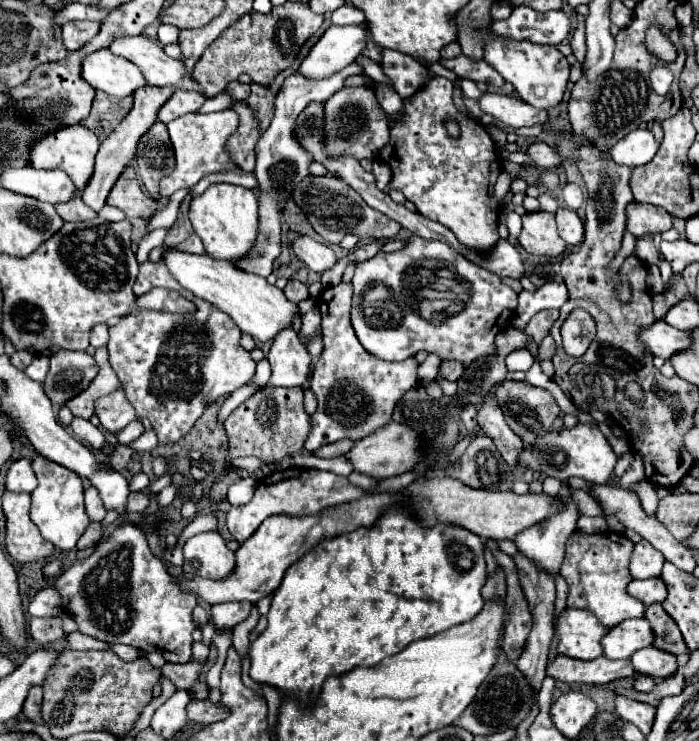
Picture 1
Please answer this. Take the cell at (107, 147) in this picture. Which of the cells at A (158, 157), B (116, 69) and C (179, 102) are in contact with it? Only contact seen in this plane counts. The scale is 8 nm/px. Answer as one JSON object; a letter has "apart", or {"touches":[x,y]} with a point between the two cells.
{"A":{"touches":[140,140]},"B":{"touches":[140,88]},"C":{"touches":[164,104]}}

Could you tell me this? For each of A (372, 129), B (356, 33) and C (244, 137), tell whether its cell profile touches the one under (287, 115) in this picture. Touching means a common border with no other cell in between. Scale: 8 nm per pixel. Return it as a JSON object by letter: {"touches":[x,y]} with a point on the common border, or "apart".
{"A":{"touches":[332,94]},"B":{"touches":[324,77]},"C":{"touches":[255,153]}}

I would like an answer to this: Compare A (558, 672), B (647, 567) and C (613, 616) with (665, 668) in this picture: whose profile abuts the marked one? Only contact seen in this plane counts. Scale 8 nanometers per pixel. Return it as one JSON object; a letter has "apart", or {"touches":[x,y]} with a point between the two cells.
{"A":{"touches":[632,665]},"B":"apart","C":"apart"}

